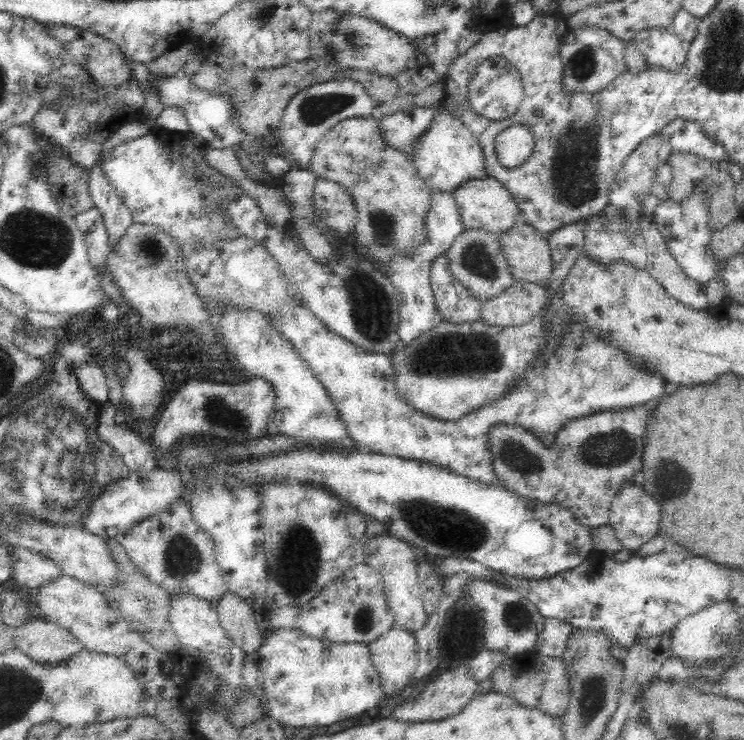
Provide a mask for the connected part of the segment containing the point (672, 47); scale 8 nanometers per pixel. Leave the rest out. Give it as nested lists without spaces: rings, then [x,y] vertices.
[[[648,28],[634,36],[634,45],[650,65],[662,70],[678,72],[688,60],[688,48],[678,36],[670,30]]]

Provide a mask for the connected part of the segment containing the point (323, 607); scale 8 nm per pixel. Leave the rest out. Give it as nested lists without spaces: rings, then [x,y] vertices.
[[[361,561],[344,571],[336,580],[327,582],[307,605],[301,606],[296,625],[306,636],[331,643],[370,644],[387,630],[394,628],[395,618],[389,612],[384,595],[382,575]]]

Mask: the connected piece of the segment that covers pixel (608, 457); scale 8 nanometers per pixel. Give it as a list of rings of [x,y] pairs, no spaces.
[[[640,404],[632,410],[608,410],[568,421],[557,430],[551,447],[546,447],[530,429],[522,425],[498,423],[492,425],[485,436],[487,450],[492,457],[492,468],[498,477],[500,487],[518,497],[536,500],[544,506],[559,505],[566,508],[577,522],[593,530],[608,526],[613,499],[620,488],[635,484],[633,477],[642,470],[643,436],[649,425],[653,408]]]

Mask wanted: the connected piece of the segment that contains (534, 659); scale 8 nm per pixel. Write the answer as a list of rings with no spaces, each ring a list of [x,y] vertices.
[[[536,650],[506,659],[491,674],[492,690],[507,695],[526,708],[536,708],[552,718],[564,716],[570,700],[570,679],[561,657],[544,656]]]

